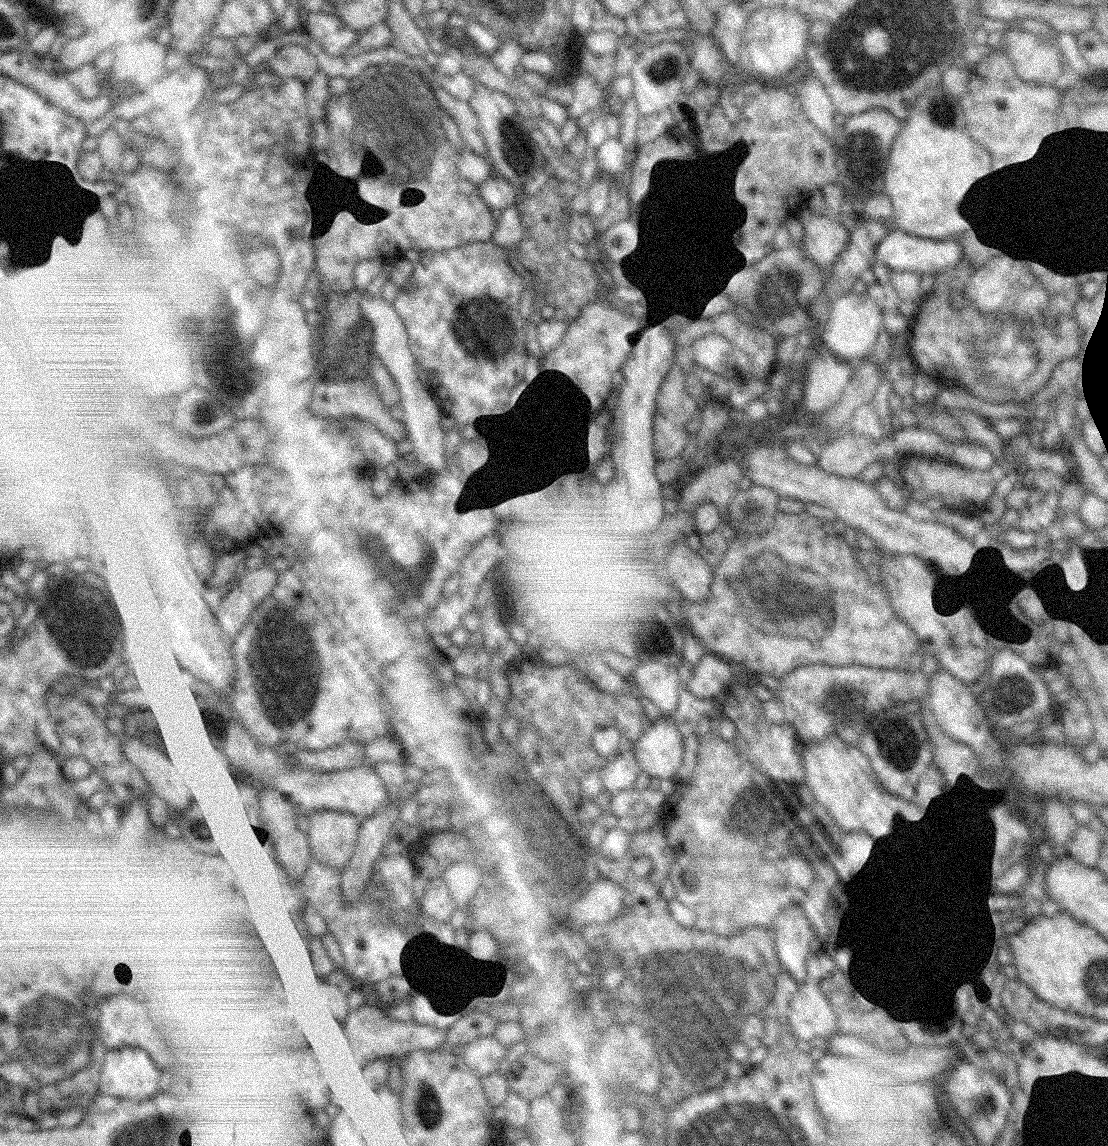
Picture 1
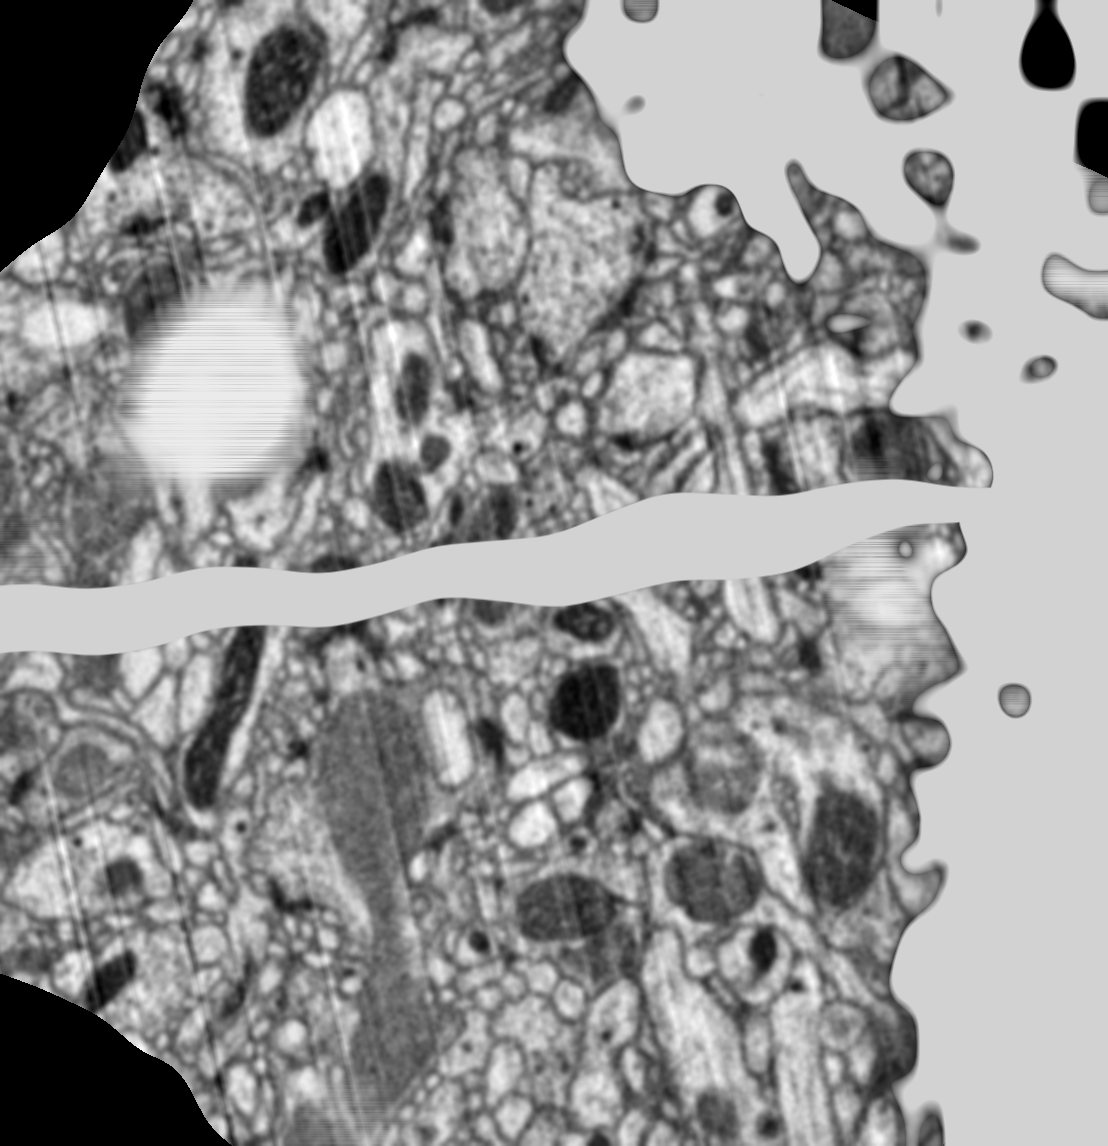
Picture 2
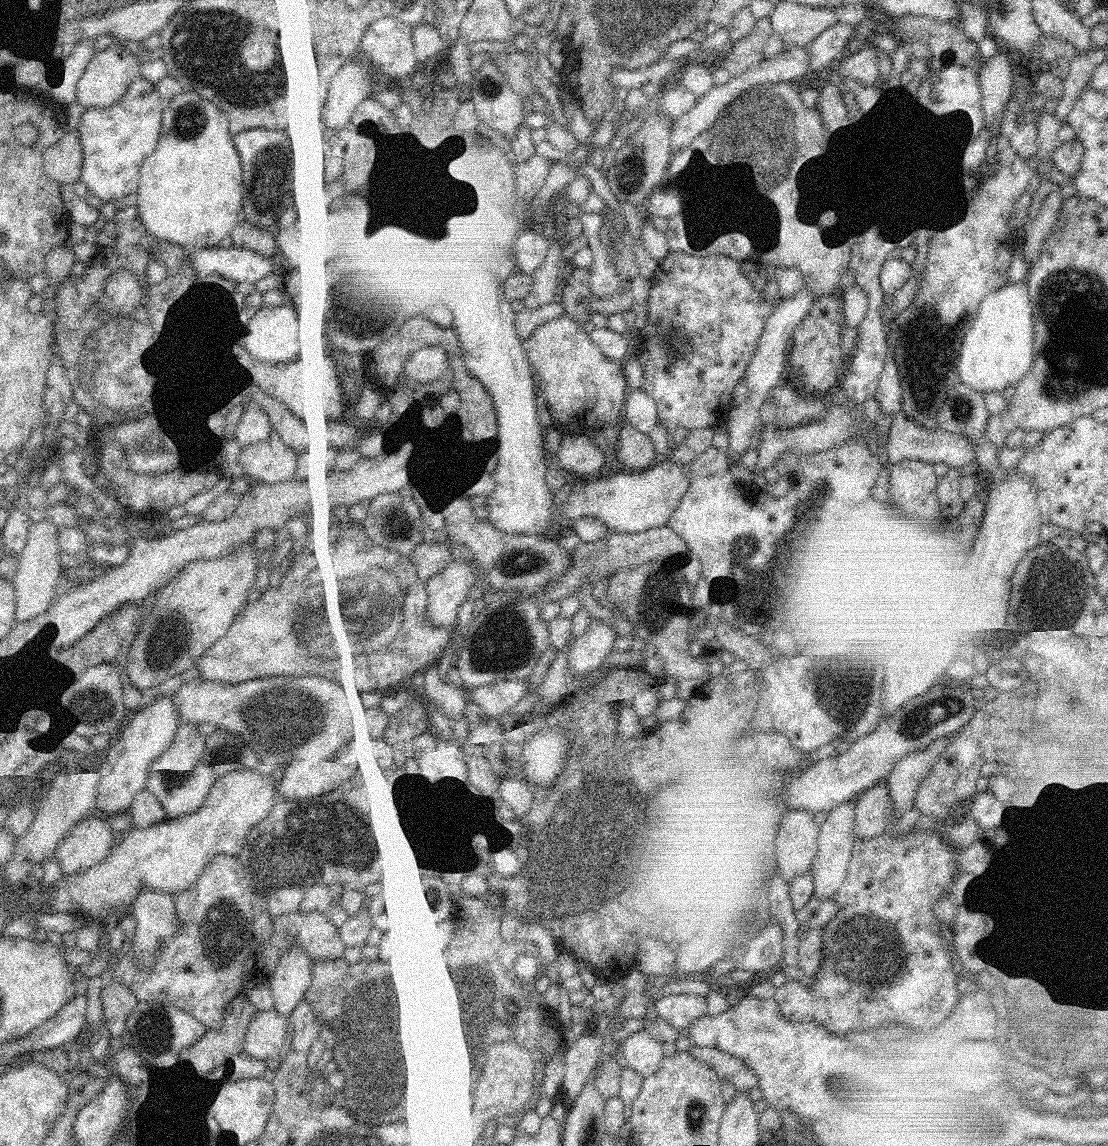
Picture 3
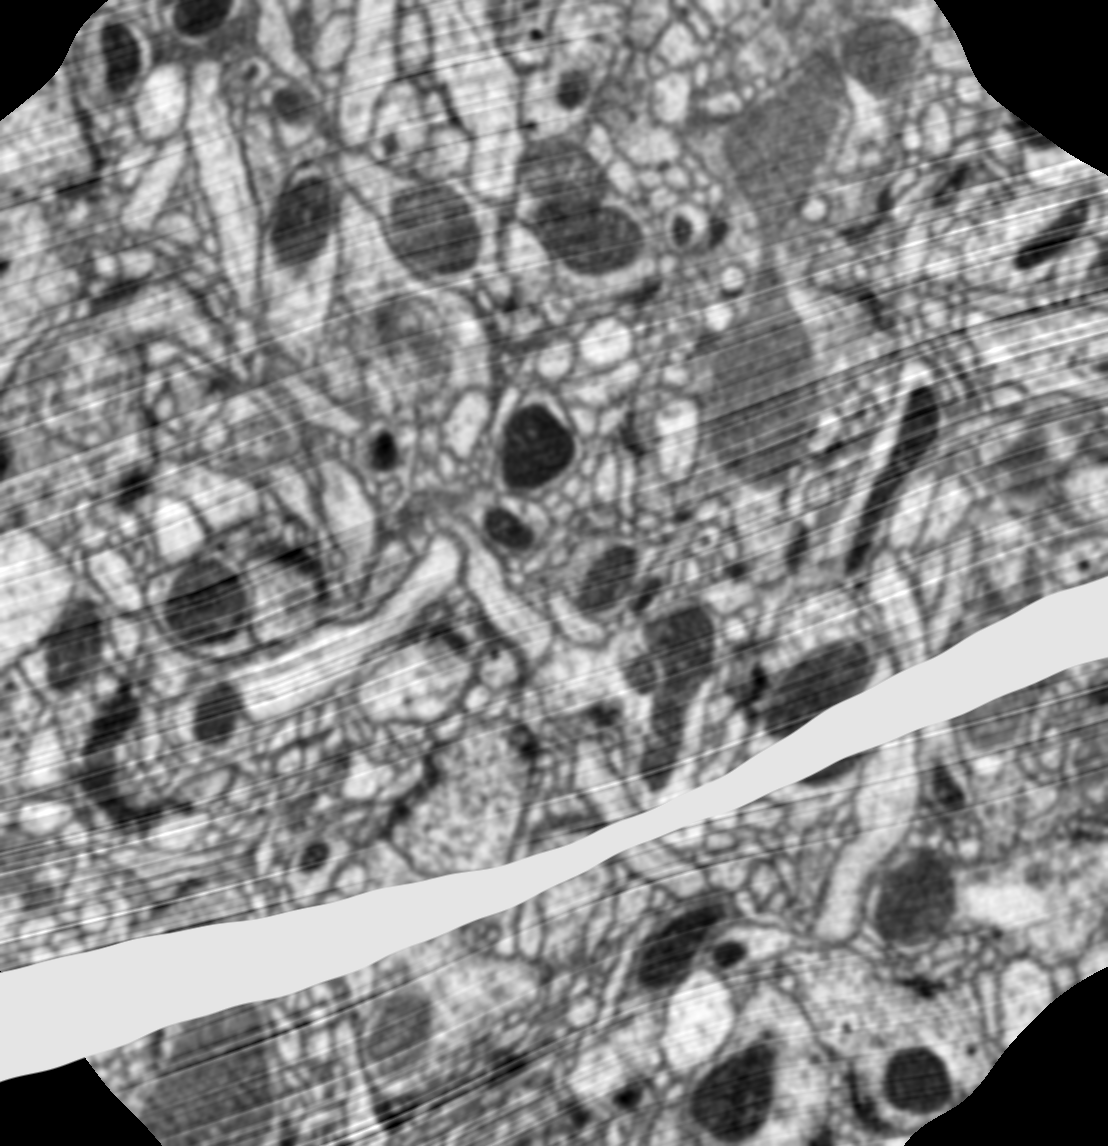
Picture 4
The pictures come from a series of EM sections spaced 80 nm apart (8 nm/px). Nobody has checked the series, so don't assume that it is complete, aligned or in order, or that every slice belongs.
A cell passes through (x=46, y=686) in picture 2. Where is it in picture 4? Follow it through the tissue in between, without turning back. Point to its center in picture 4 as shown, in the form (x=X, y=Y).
(x=1076, y=564)

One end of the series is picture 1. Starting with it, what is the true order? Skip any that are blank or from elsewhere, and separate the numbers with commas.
1, 3, 4, 2

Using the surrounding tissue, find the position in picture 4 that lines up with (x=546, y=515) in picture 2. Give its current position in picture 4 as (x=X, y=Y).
(x=547, y=581)

